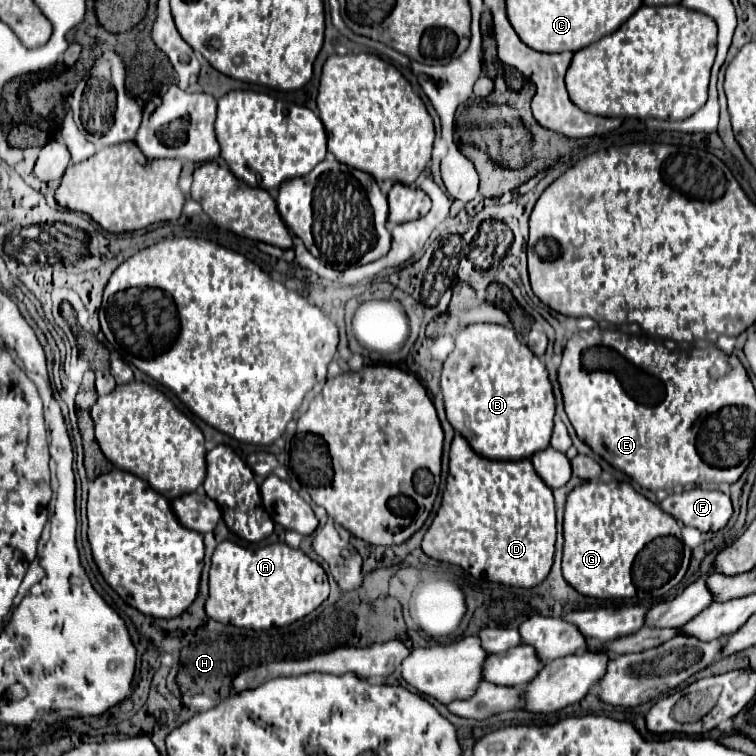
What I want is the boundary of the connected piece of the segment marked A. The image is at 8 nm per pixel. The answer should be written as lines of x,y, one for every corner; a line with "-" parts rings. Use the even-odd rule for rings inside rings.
225,540
213,552
205,612
221,624
267,630
273,626
287,626
311,614
327,596
329,582
325,570
301,550
293,550
283,542
241,546

